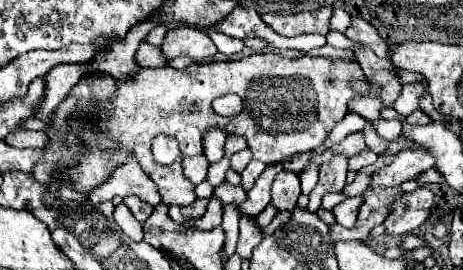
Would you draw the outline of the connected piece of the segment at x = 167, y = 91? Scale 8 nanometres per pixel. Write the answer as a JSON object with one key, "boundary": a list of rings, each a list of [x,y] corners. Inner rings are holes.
{"boundary":[[[255,53],[239,61],[225,61],[225,63],[195,63],[189,65],[183,71],[171,69],[171,67],[157,67],[157,69],[137,69],[129,79],[117,81],[117,93],[115,99],[111,99],[107,105],[105,103],[95,103],[95,113],[97,113],[97,125],[91,131],[81,129],[73,121],[69,121],[69,129],[77,131],[81,135],[83,147],[85,147],[85,157],[73,165],[67,167],[59,173],[59,179],[55,179],[49,185],[49,191],[43,195],[45,205],[53,205],[53,201],[59,197],[59,185],[57,181],[65,179],[73,183],[73,189],[79,191],[81,195],[89,195],[95,187],[99,187],[103,181],[109,179],[109,175],[121,167],[127,159],[127,155],[135,155],[141,169],[153,179],[153,183],[159,189],[161,199],[165,199],[165,205],[189,205],[193,203],[195,197],[195,185],[183,177],[183,167],[179,161],[171,165],[161,165],[153,159],[151,153],[151,139],[157,135],[165,133],[171,135],[179,141],[179,149],[183,157],[193,157],[193,155],[203,155],[201,147],[201,137],[207,127],[221,127],[229,135],[243,135],[247,139],[247,147],[253,153],[253,159],[263,161],[265,165],[271,163],[283,163],[295,153],[303,153],[309,149],[315,149],[317,145],[323,145],[325,137],[331,133],[335,123],[339,123],[347,115],[347,103],[353,97],[359,97],[349,85],[351,79],[365,79],[359,63],[355,61],[345,61],[345,59],[329,59],[329,57],[309,57],[303,55],[301,59],[285,59],[273,53]],[[313,89],[317,95],[317,109],[313,113]],[[229,91],[237,91],[237,95],[245,101],[245,109],[237,117],[220,116],[211,107],[211,101],[215,97],[223,97]]]}

